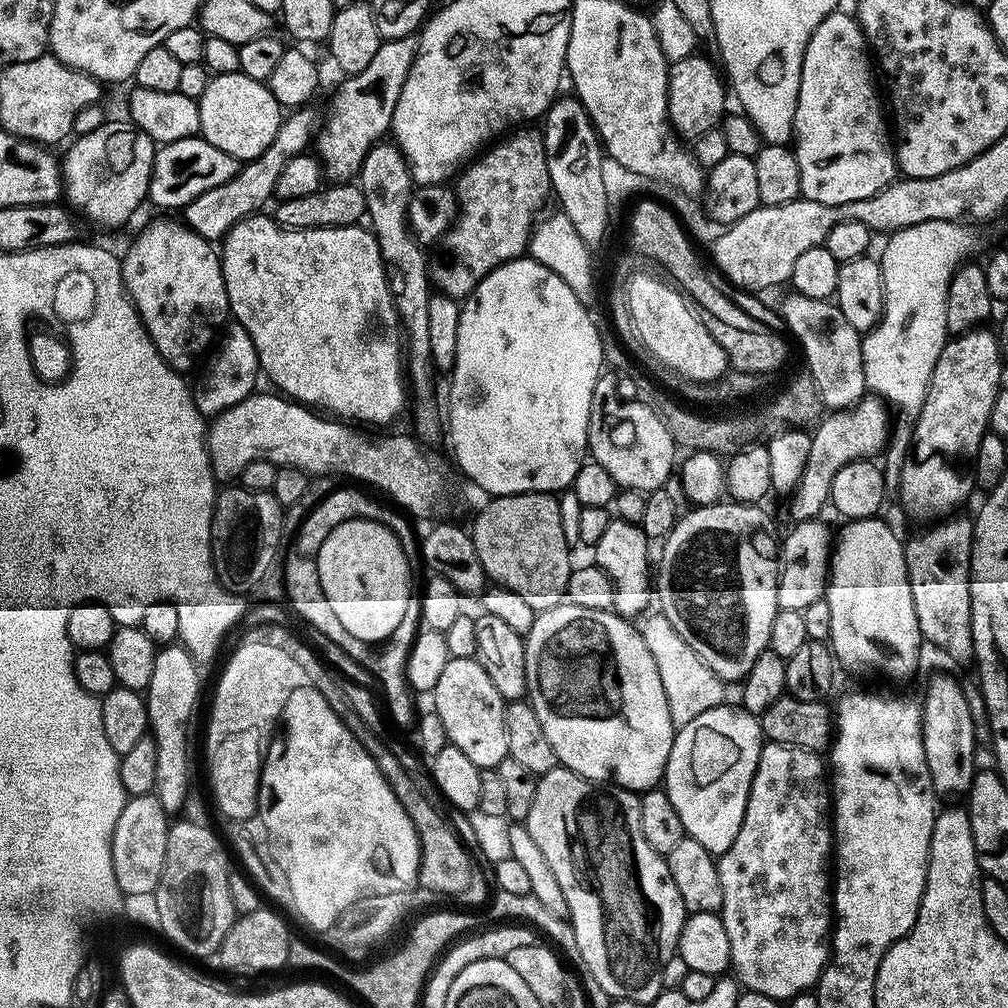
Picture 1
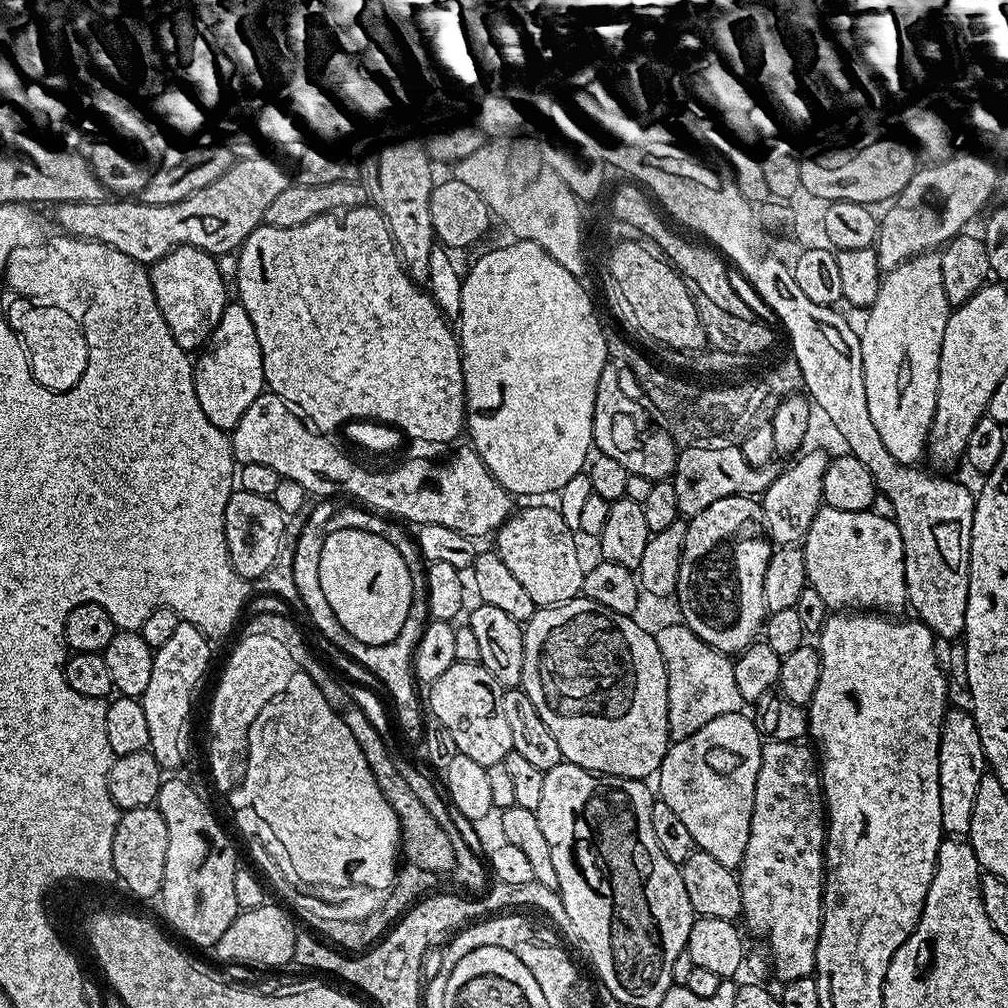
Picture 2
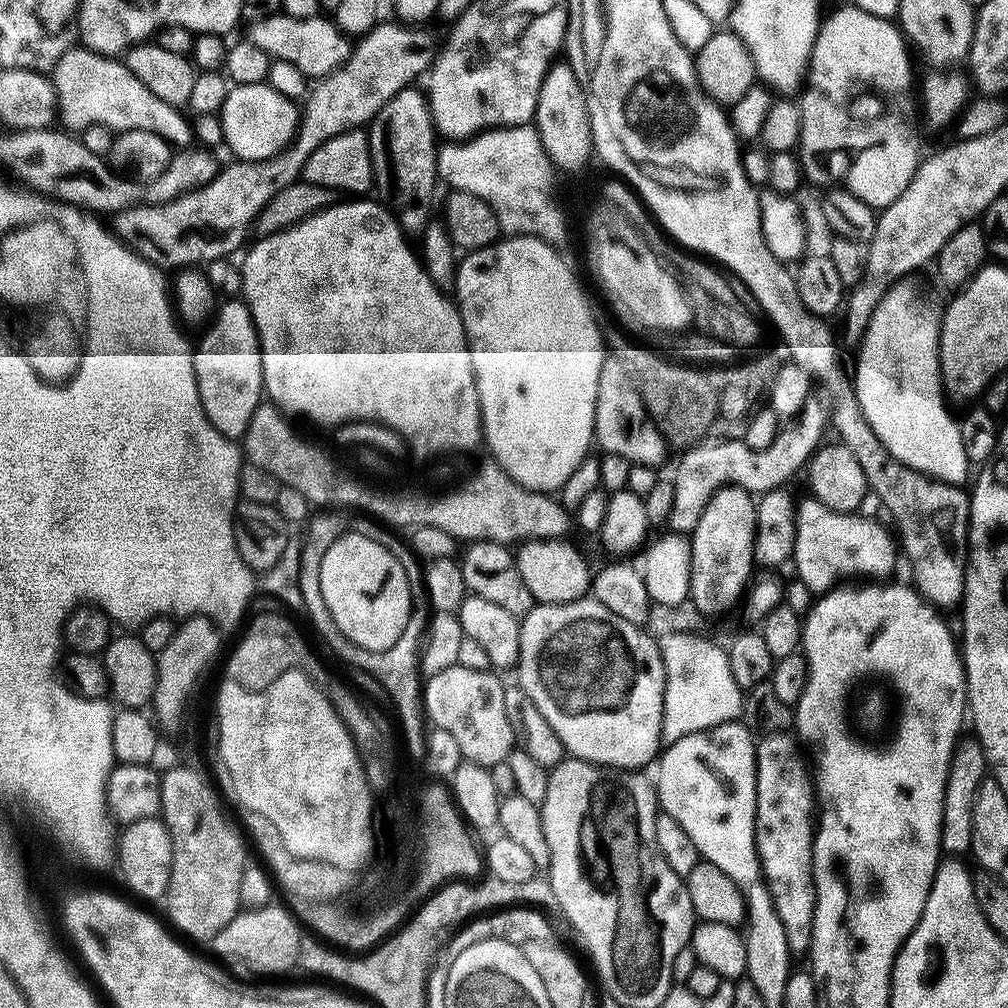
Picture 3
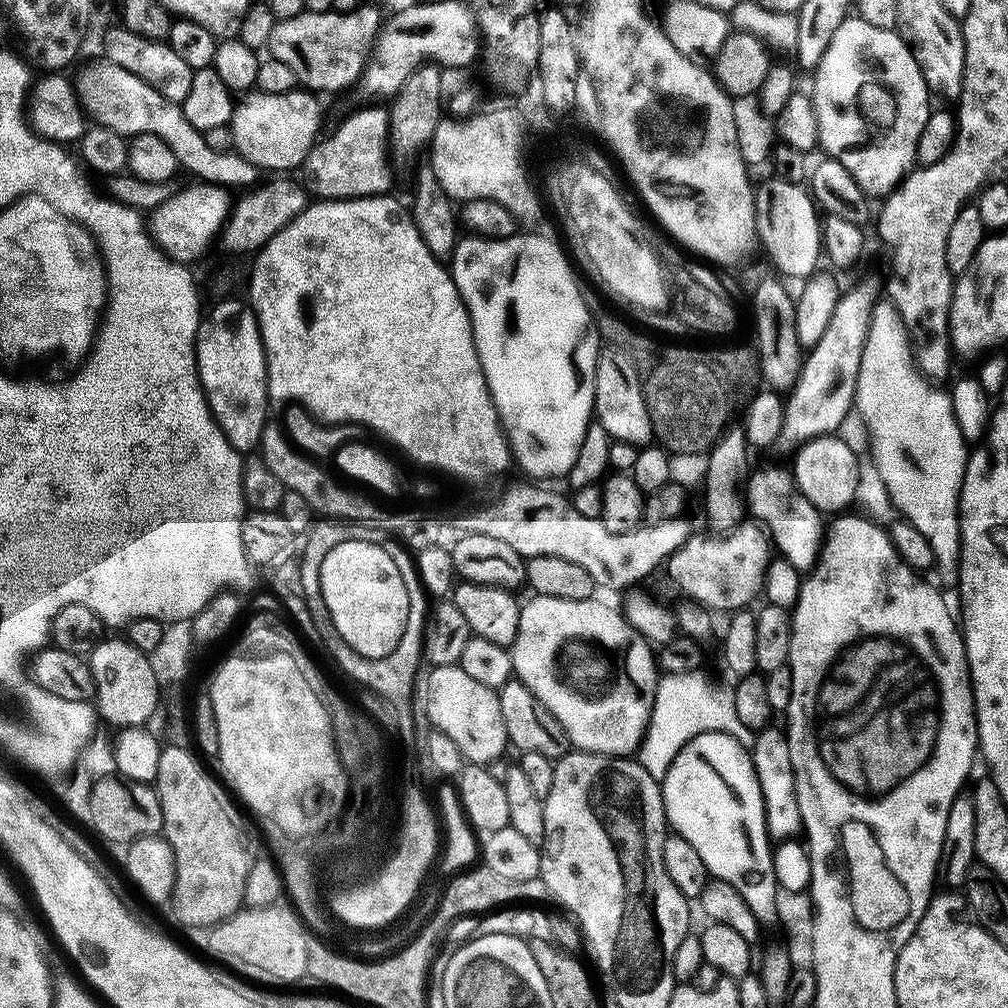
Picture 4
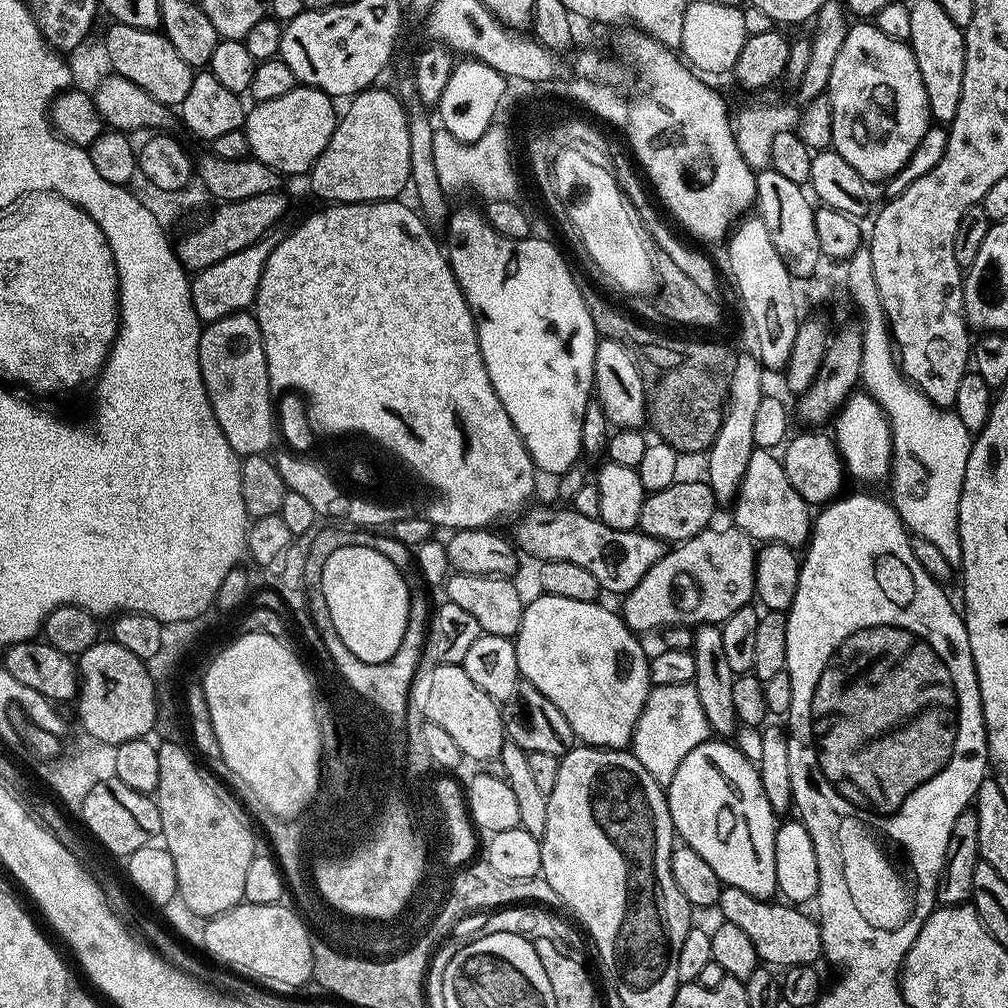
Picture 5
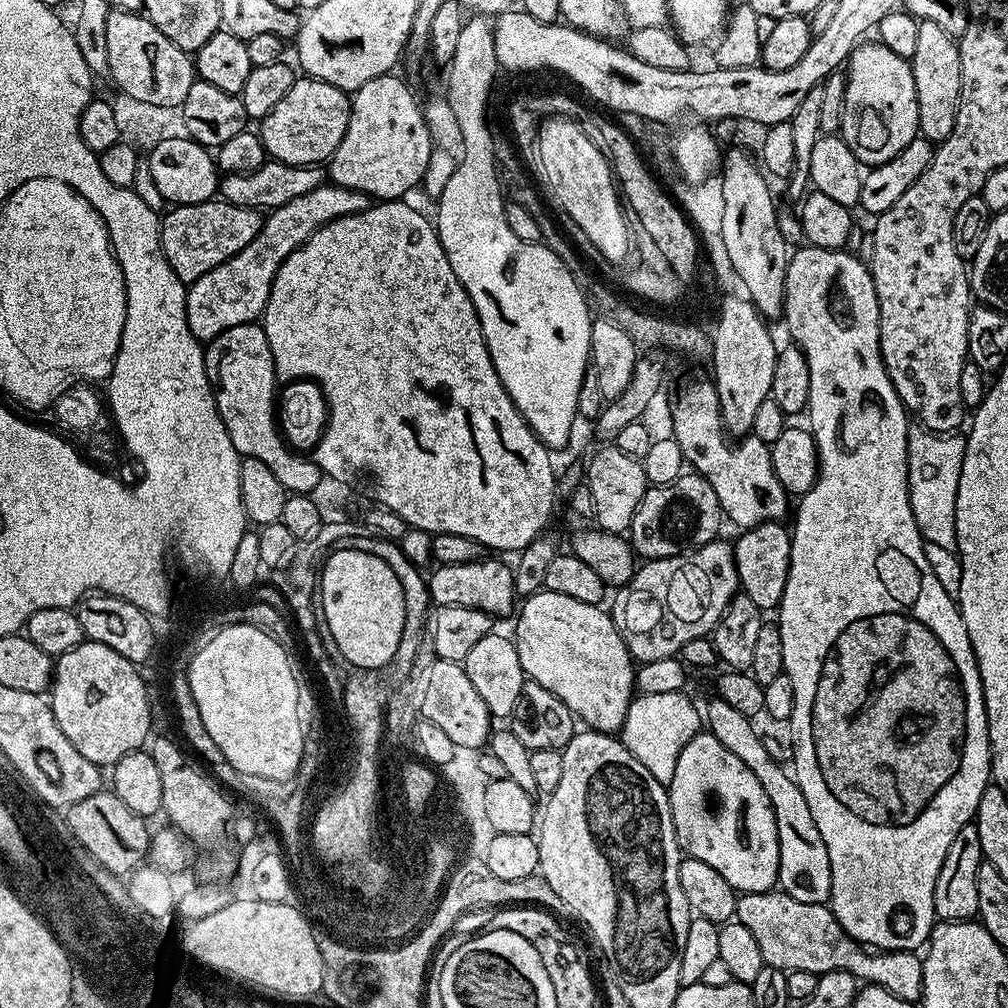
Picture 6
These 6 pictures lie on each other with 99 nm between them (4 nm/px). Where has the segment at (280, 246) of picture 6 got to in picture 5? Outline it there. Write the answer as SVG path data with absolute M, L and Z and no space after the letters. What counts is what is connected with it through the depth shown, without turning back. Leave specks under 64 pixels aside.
M265 238L258 244L246 246L246 250L238 250L238 254L230 254L230 258L222 258L222 262L214 262L214 266L201 268L191 277L192 305L204 324L212 324L218 318L226 318L255 305L258 282L262 278L266 258L270 258L272 253L272 245L273 241Z

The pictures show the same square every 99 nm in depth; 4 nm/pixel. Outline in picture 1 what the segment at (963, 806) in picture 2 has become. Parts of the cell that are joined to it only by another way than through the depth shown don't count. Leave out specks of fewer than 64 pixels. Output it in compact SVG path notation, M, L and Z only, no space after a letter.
M948 672L930 677L924 688L924 696L922 695L920 717L922 746L926 746L926 766L930 766L932 789L940 798L963 797L972 787L972 779L976 777L974 756L978 743L974 720L970 716L961 681L957 678L955 680Z

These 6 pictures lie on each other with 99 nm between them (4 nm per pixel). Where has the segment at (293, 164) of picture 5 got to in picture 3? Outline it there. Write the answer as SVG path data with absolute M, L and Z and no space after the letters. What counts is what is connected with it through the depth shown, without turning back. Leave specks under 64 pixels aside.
M268 83L238 84L229 87L226 102L218 113L224 131L223 143L240 162L268 160L283 152L298 135L301 109L278 94Z

